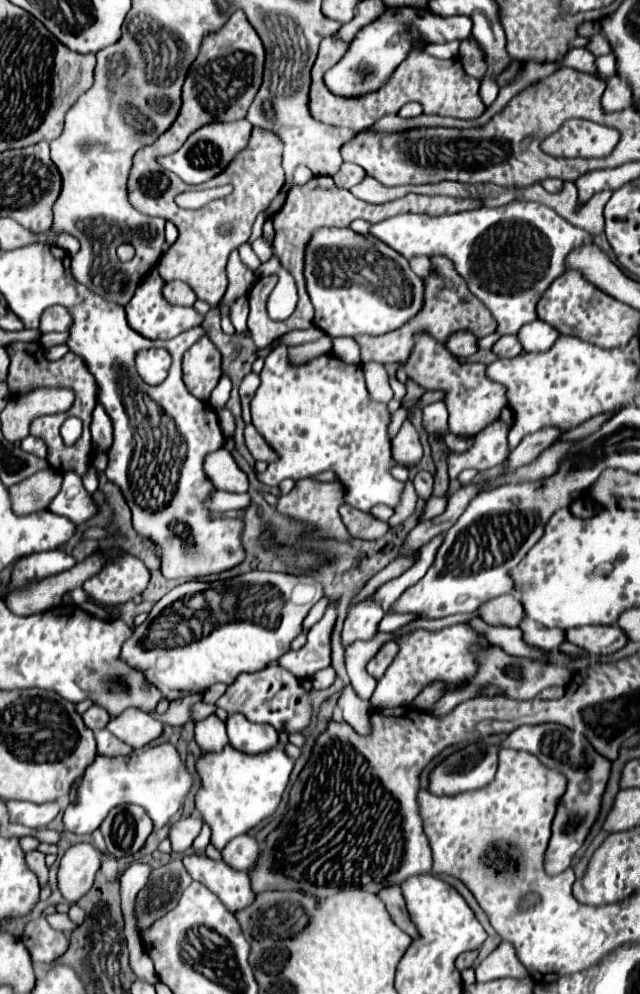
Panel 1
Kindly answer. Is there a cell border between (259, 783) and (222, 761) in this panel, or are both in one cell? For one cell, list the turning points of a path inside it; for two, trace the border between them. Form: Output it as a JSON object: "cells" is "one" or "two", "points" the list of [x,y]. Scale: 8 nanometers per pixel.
{"cells":"one","points":[[258,784],[231,763]]}

